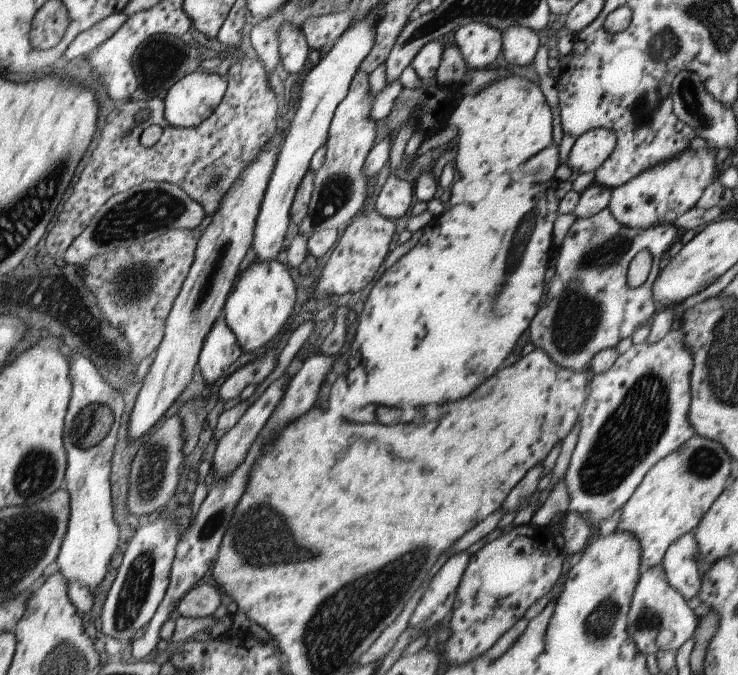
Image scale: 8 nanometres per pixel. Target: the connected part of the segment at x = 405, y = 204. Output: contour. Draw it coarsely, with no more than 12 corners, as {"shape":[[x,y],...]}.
{"shape":[[390,176],[376,200],[389,220],[413,207],[413,183]]}

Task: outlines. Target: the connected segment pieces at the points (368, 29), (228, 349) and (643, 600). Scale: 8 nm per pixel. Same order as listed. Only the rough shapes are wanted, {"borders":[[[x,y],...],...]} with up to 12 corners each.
{"borders":[[[377,12],[303,80],[255,224],[255,261],[283,249],[299,186],[375,47]],[[219,318],[198,364],[207,386],[221,387],[242,353]],[[660,565],[641,572],[627,630],[643,655],[676,652],[698,624]]]}

